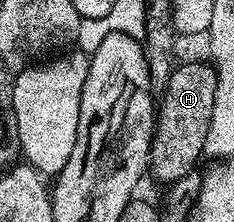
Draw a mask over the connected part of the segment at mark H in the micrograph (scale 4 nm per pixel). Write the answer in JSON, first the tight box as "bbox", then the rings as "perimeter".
{"bbox":[148,61,217,187],"perimeter":[[[188,61],[185,65],[177,64],[167,81],[163,82],[164,94],[159,94],[158,108],[154,113],[154,132],[152,151],[148,154],[150,177],[161,181],[164,187],[191,174],[205,156],[204,145],[214,93],[216,93],[217,75],[213,66],[206,62]]]}

